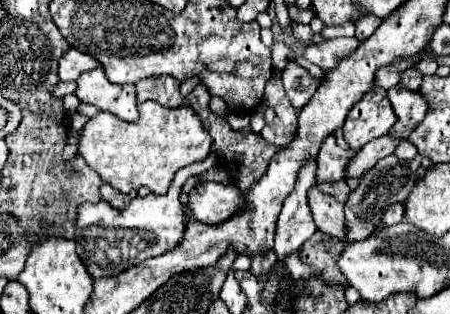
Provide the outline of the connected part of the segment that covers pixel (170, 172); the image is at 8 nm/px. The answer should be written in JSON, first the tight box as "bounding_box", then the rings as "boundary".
{"bounding_box":[77,101,213,193],"boundary":[[[155,101],[139,105],[137,123],[119,121],[115,115],[101,111],[81,131],[77,155],[99,173],[103,183],[113,185],[121,193],[131,193],[139,187],[149,187],[151,193],[167,193],[175,173],[195,161],[203,161],[211,151],[213,139],[205,133],[199,115],[183,105],[179,109],[161,107]]]}

